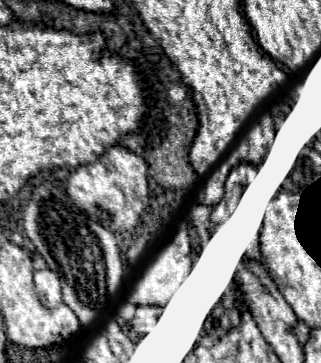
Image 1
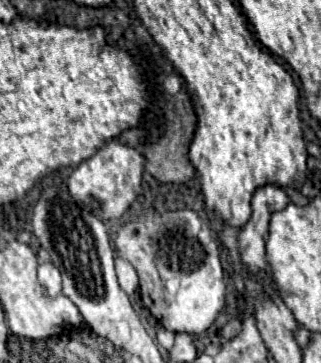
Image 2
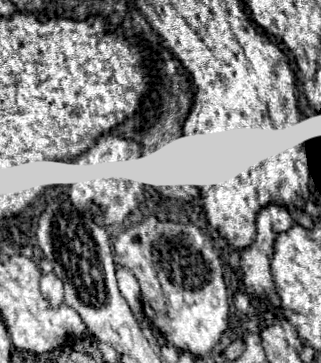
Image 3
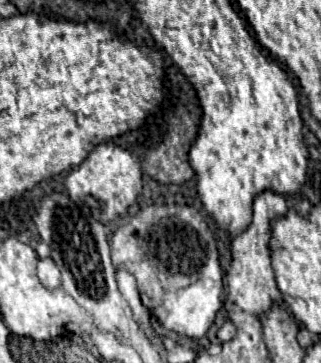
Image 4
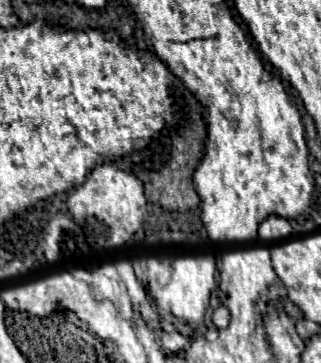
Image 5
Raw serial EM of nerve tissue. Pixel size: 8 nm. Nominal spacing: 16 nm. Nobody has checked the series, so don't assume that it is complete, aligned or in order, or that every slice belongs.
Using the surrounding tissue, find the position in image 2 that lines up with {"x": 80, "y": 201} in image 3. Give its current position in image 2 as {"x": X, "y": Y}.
{"x": 78, "y": 193}

